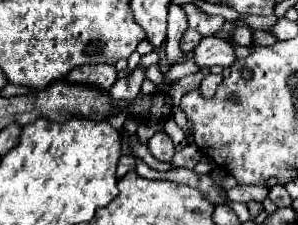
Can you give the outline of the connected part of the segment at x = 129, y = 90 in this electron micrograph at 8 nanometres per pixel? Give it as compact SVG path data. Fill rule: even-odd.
M135 67L127 79L117 79L117 83L109 89L113 101L121 101L121 99L133 101L137 97L137 93L141 91L143 79L145 79L145 69L143 67Z

